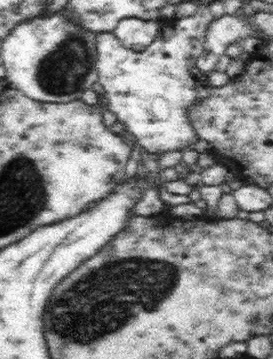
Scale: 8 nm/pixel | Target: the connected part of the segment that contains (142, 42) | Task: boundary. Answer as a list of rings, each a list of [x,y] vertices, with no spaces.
[[[124,18],[113,30],[113,33],[125,48],[142,51],[155,40],[159,31],[160,26],[156,21]]]

